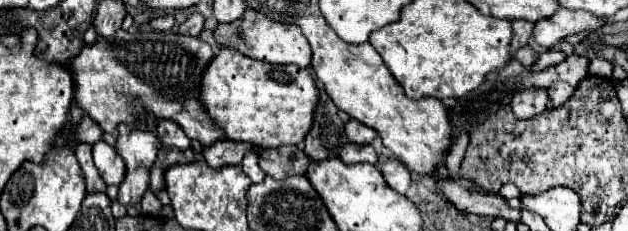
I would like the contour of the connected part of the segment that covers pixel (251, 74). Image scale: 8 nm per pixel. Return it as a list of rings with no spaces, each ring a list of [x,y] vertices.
[[[219,48],[219,54],[211,60],[203,74],[201,100],[215,120],[217,126],[225,130],[229,140],[249,142],[257,148],[279,148],[285,144],[301,144],[311,130],[313,110],[319,102],[319,88],[313,72],[309,68],[291,66],[275,66],[259,60],[251,60],[233,48]]]

